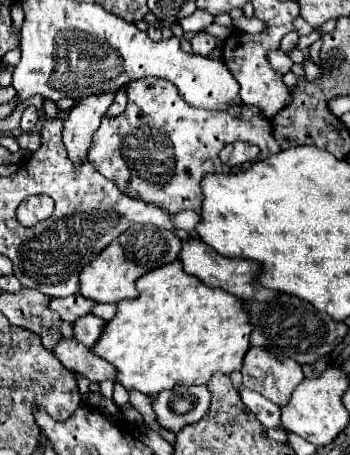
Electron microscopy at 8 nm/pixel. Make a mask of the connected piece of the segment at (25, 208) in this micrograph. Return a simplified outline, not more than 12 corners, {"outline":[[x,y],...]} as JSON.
{"outline":[[29,196],[18,206],[18,222],[36,226],[50,218],[54,200]]}

